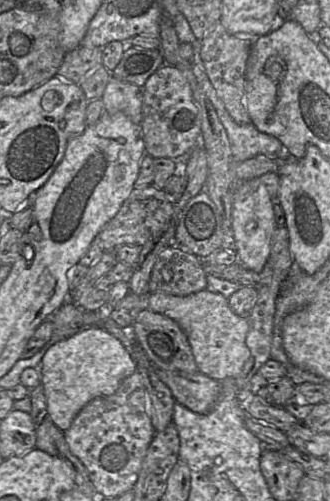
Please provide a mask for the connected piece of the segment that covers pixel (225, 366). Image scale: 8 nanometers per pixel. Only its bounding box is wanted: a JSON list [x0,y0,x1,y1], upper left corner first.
[113,289,250,382]

